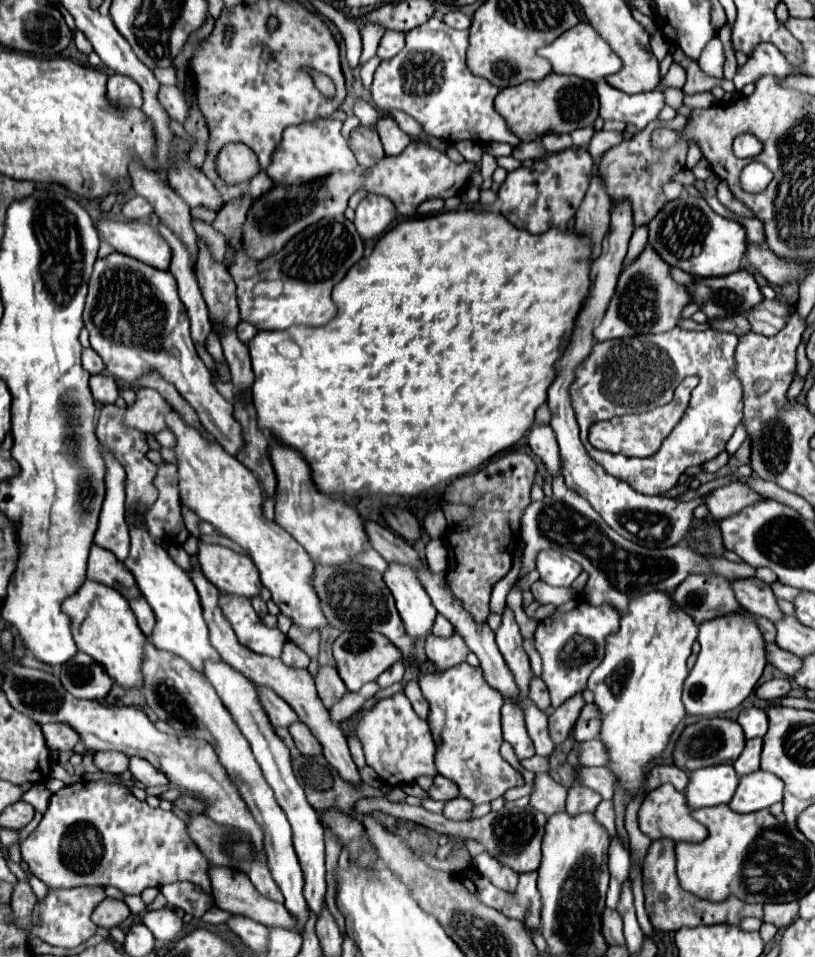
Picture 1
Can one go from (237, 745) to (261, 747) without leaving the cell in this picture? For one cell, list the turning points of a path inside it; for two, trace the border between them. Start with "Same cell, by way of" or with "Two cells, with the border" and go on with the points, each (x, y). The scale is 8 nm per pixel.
Two cells, with the border (226, 708), (230, 712), (232, 719), (236, 722), (236, 725), (240, 728), (242, 735), (248, 740), (252, 753), (262, 770), (264, 779), (270, 786)

